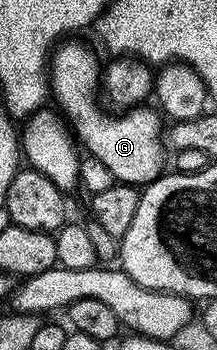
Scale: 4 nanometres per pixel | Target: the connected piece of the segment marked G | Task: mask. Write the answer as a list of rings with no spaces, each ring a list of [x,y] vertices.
[[[64,40],[55,47],[48,68],[50,94],[66,115],[67,125],[74,131],[79,145],[84,145],[89,155],[98,157],[110,168],[117,183],[140,188],[153,182],[166,170],[166,142],[162,137],[162,126],[160,130],[161,115],[148,104],[134,106],[120,113],[100,110],[96,94],[98,98],[102,90],[102,62],[96,59],[90,47],[79,46],[72,41],[76,40]]]

